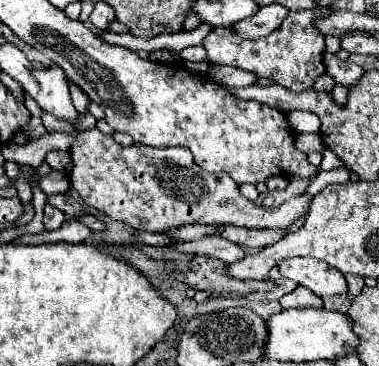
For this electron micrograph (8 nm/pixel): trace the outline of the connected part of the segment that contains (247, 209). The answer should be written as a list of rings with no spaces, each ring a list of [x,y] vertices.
[[[89,128],[77,134],[75,142],[71,144],[71,160],[73,160],[73,170],[69,174],[69,180],[73,188],[79,192],[79,196],[83,198],[83,202],[143,232],[165,232],[169,228],[187,226],[187,224],[235,224],[245,228],[287,228],[301,216],[307,216],[313,200],[313,196],[301,194],[289,198],[279,208],[263,210],[255,202],[243,198],[239,186],[227,174],[203,172],[203,168],[199,168],[191,160],[191,152],[187,152],[185,148],[147,148],[143,144],[133,144],[123,148],[113,140],[113,136],[103,134],[99,128]]]

